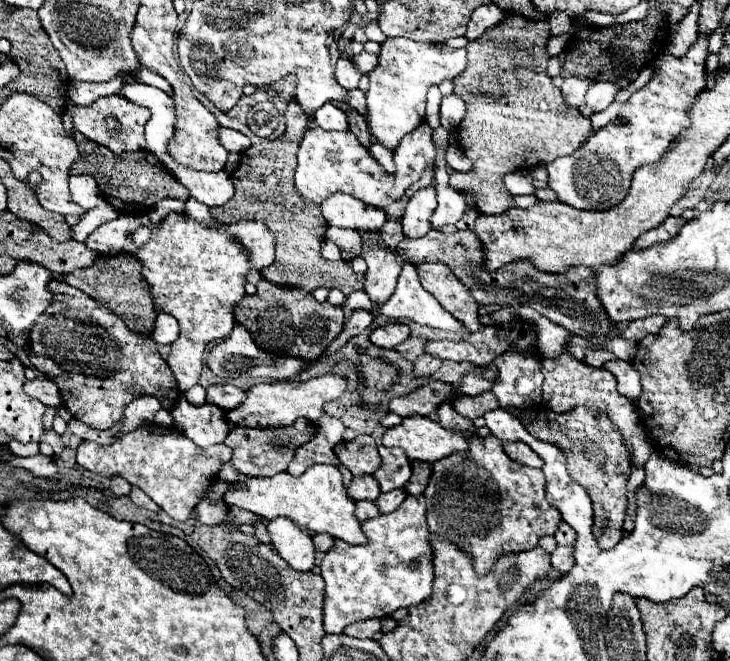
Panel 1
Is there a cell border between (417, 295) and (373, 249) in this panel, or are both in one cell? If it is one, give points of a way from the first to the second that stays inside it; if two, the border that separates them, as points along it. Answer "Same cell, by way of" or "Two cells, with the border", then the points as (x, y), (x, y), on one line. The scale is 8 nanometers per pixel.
Two cells, with the border (364, 290), (365, 294), (368, 294), (368, 297), (373, 299), (373, 302), (387, 302), (396, 290), (397, 280), (403, 271), (405, 262)

